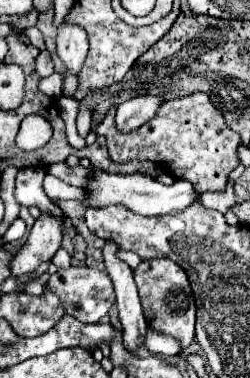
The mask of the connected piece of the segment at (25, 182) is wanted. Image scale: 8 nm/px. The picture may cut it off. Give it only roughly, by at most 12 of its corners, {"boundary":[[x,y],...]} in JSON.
{"boundary":[[45,168],[17,174],[17,202],[66,218],[45,190]]}

